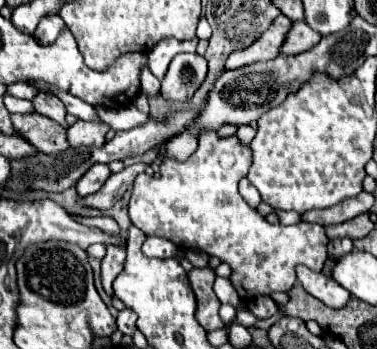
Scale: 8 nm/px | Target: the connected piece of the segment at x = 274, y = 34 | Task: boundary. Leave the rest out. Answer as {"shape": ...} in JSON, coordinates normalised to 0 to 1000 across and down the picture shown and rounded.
{"shape":[[[740,46],[735,57],[724,57],[724,69],[666,132],[613,149],[592,201],[639,195],[650,183],[671,183],[682,172],[714,172],[714,166],[735,160],[767,80],[772,80],[772,57],[756,52],[756,46]]]}

